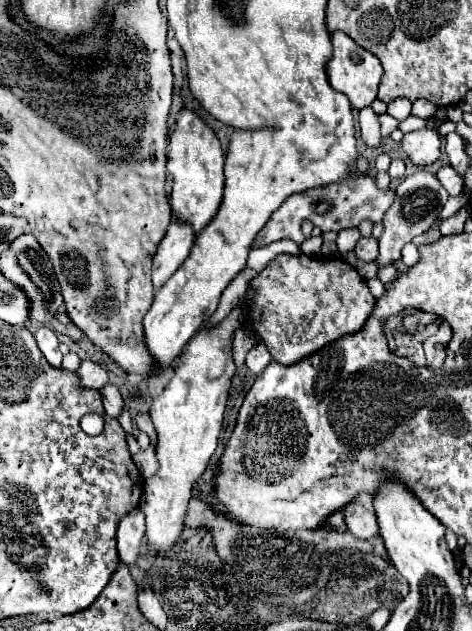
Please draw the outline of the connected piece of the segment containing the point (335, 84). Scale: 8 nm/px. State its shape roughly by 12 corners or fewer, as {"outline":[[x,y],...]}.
{"outline":[[334,32],[328,82],[360,110],[376,100],[380,62]]}

